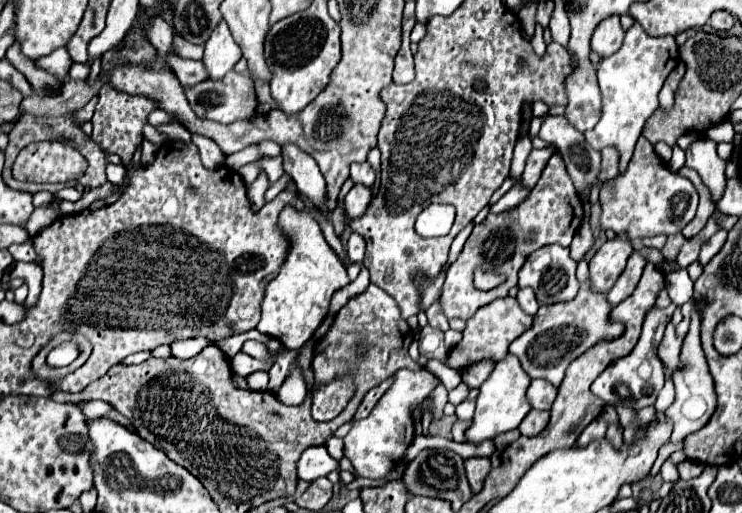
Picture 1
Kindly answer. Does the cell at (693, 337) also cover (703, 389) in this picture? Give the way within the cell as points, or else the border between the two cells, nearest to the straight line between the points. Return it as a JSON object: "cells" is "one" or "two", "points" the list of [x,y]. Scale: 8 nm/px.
{"cells":"one","points":[[698,363]]}

